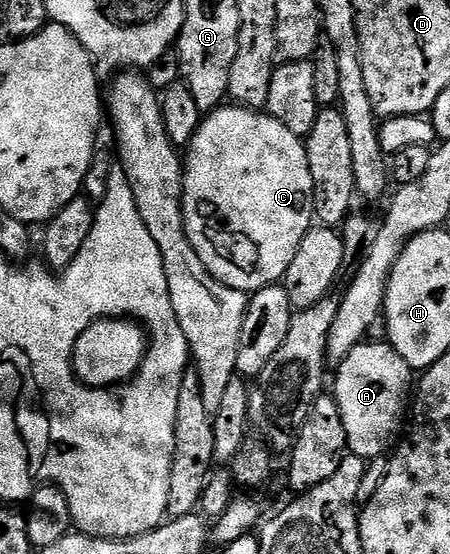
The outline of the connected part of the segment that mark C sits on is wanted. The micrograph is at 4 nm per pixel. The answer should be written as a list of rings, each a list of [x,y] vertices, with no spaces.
[[[222,105],[208,112],[202,118],[201,126],[197,128],[196,133],[193,134],[193,140],[189,143],[187,154],[183,159],[185,236],[191,241],[195,253],[199,253],[199,261],[203,261],[203,265],[219,282],[236,291],[252,293],[264,287],[280,284],[284,280],[287,269],[291,269],[291,261],[295,261],[295,253],[299,253],[299,245],[305,234],[310,231],[311,224],[315,219],[313,178],[311,177],[311,169],[307,161],[302,136],[291,133],[291,129],[287,129],[278,119],[274,119],[268,113],[240,105]]]

